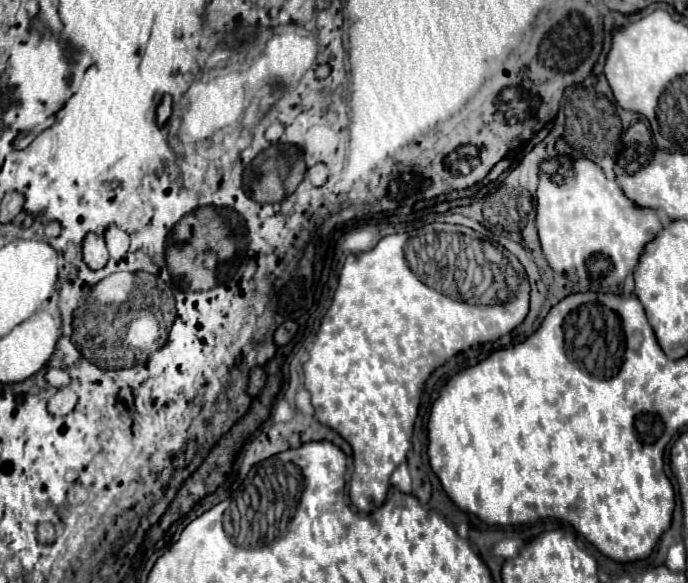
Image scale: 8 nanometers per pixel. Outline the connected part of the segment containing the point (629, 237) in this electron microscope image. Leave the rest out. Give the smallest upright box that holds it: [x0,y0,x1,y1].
[534,155,662,293]

